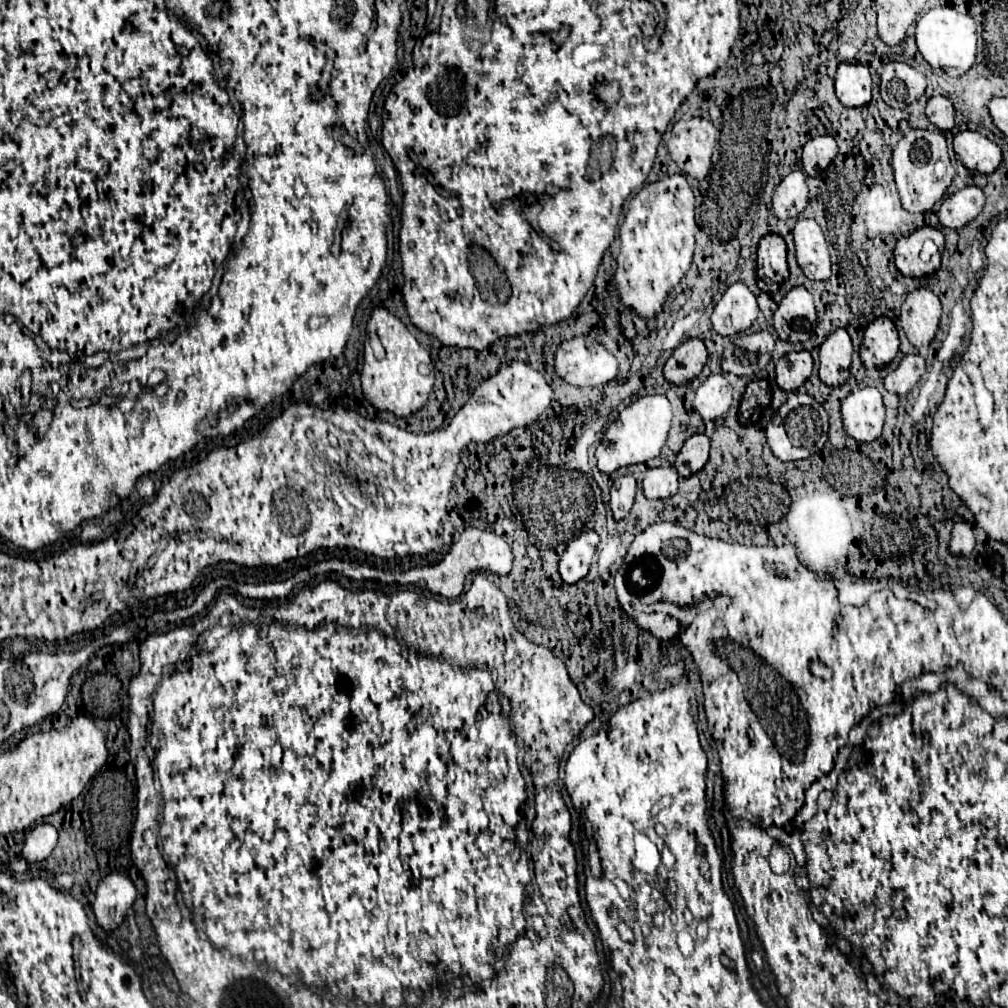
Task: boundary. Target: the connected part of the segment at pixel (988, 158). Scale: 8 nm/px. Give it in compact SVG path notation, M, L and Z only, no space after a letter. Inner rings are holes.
M959 132L953 140L953 150L969 170L991 174L1001 164L1001 148L979 132Z

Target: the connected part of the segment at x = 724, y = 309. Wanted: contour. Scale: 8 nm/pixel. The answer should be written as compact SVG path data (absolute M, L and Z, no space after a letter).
M735 282L717 302L711 314L711 324L721 336L733 336L751 328L757 314L759 306L755 294L743 282Z

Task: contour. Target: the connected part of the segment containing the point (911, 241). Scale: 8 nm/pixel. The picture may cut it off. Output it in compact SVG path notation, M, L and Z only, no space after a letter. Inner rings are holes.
M921 228L915 230L913 234L901 238L895 246L895 266L899 268L899 272L903 276L911 276L911 278L923 278L923 276L931 276L939 264L937 262L923 262L919 258L921 246L925 240L933 240L939 246L939 252L943 250L943 234L937 228Z

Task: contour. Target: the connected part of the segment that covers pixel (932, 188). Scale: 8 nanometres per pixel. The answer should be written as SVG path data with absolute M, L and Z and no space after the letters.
M911 130L909 134L905 134L893 150L893 168L901 204L909 212L931 210L945 196L955 176L955 168L949 162L945 136L939 130Z

